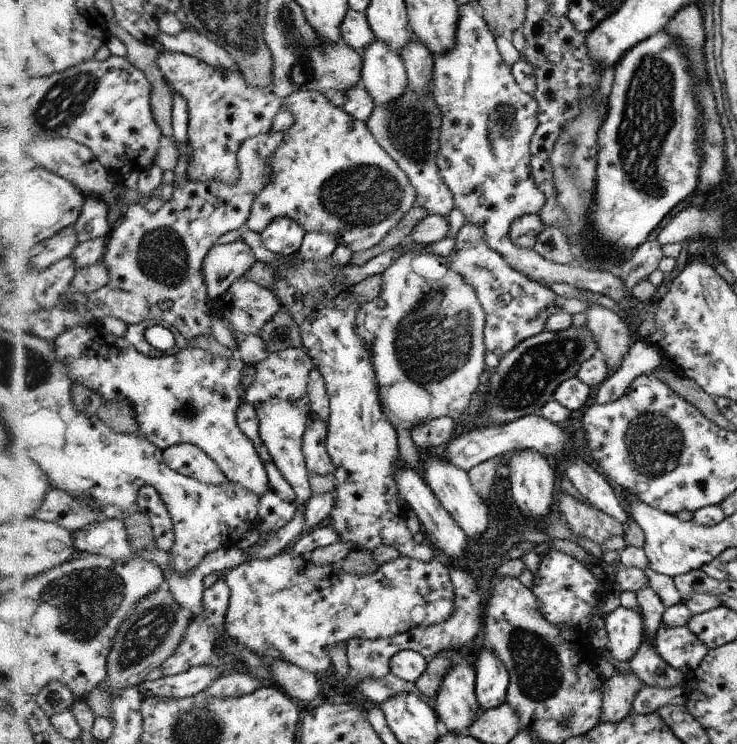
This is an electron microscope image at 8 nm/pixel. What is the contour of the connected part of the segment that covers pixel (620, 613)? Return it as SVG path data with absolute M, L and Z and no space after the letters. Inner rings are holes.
M620 606L604 619L608 633L608 652L618 662L629 662L637 655L645 638L644 617L640 610Z

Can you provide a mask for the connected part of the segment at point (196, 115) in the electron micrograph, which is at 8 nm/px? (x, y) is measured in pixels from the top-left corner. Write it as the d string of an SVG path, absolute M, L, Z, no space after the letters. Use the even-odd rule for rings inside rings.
M164 52L159 56L158 65L167 82L175 89L175 93L179 92L189 104L188 137L194 151L188 167L189 178L198 183L223 181L225 184L237 186L242 179L239 158L242 146L248 140L272 131L274 117L282 110L286 110L282 98L276 96L270 87L250 85L240 69L220 69L185 53Z

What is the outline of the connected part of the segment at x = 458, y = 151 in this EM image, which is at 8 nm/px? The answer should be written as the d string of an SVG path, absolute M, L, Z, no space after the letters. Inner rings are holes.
M470 3L460 7L460 22L457 24L454 47L448 53L433 54L433 74L429 90L443 112L441 146L439 147L438 164L443 179L446 180L453 196L454 207L462 210L466 223L482 225L485 239L497 250L510 266L524 273L526 277L542 284L560 282L577 289L598 293L611 298L615 303L622 302L631 292L623 281L610 271L586 268L573 263L562 265L540 256L533 249L519 248L509 240L512 225L522 216L536 214L545 210L547 197L536 181L532 180L532 139L540 127L540 104L536 97L518 88L513 72L502 62L492 32L486 22L476 14Z

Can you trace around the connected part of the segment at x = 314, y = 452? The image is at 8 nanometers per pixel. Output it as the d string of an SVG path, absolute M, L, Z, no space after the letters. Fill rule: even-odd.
M314 412L307 421L307 428L303 436L303 453L308 470L317 475L326 475L334 472L329 452L325 448L327 438L327 424Z

